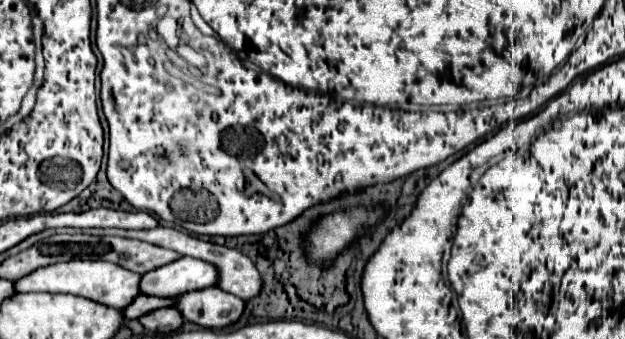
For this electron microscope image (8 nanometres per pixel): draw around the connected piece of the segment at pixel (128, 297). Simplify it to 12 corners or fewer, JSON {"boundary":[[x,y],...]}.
{"boundary":[[108,261],[36,269],[16,291],[72,293],[114,309],[142,275]]}

